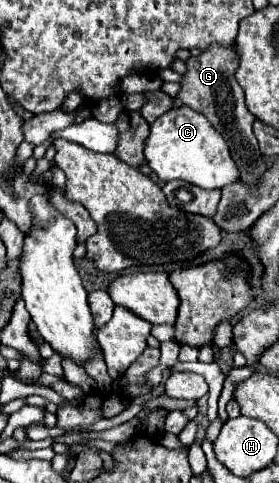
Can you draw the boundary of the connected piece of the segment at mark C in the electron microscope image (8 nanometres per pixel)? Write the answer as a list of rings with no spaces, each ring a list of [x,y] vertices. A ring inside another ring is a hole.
[[[186,105],[180,109],[170,109],[152,123],[144,145],[144,157],[150,169],[162,181],[182,179],[200,189],[222,189],[228,183],[236,183],[240,177],[224,137],[216,133],[216,129],[202,113]]]

